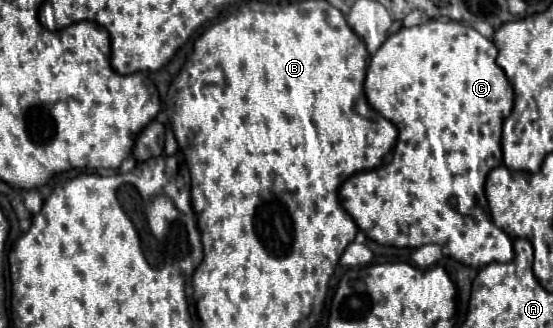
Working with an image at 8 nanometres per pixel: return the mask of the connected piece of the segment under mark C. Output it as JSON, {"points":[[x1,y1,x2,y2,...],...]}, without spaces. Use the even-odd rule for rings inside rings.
{"points":[[430,19,422,25,414,25,414,27,402,27,398,33,390,35,382,45,380,49,372,55,370,59,370,65,368,65,368,73,366,73,366,79,364,84,364,91,368,103,382,115,386,117,388,121,392,121,398,129,398,141,396,141,396,147,394,147,394,153,392,153,392,161,378,167,378,169,372,169,372,171,360,171,360,173,354,173,352,177,348,177,342,185,340,185,340,191,338,191,338,197,340,197,340,203,342,207,352,215,352,219,356,221,356,225,374,241,382,243,382,245,394,245,394,247,410,247,410,249,416,249,416,247,422,247,422,245,428,245,428,243,436,243,440,245,442,253,464,263,464,265,470,265,470,267,484,267,488,263,510,263,510,259,514,259,514,249,512,249,512,239,502,231,498,229,492,219,490,219,490,211,488,211,488,201,486,201,486,195,484,195,484,181,486,181,486,175,502,165,502,149,500,149,500,135,502,135,502,123,506,119,506,115,510,115,510,107,514,105,514,91,506,79,506,73,496,65,496,55,498,55,498,49,494,47,494,43,486,37,482,37,476,29,472,27,464,27,462,23,458,21,440,21,440,19]]}

